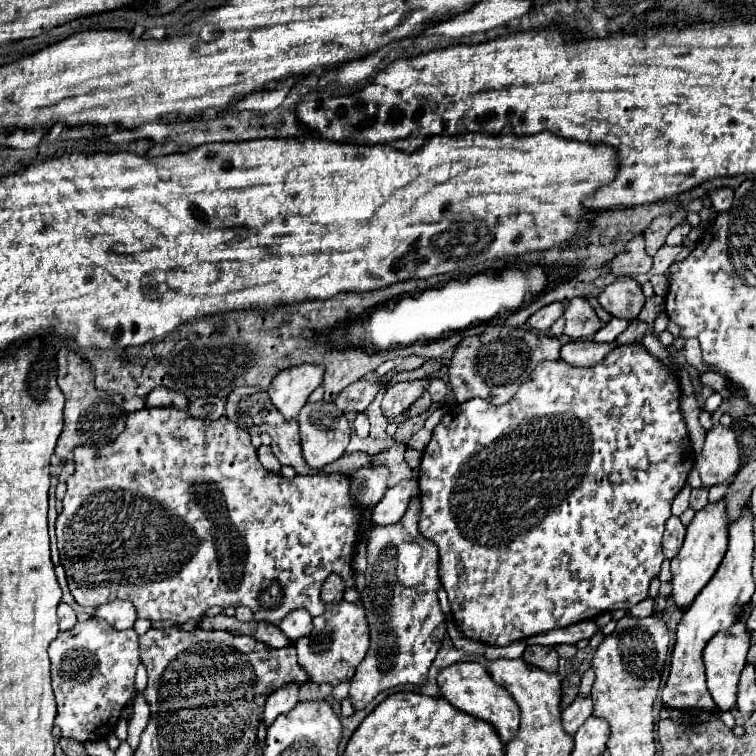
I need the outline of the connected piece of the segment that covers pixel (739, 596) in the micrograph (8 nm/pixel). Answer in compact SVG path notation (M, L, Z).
M747 509L739 521L731 523L729 529L729 549L711 577L711 581L703 587L703 591L695 597L695 601L689 605L689 609L683 613L679 625L677 625L677 641L673 649L673 665L669 673L669 681L661 691L663 703L669 709L703 709L703 711L715 711L715 703L707 691L705 685L705 665L703 665L703 649L709 643L709 639L729 629L743 607L751 601L755 591L755 581L751 575L753 565L753 513Z

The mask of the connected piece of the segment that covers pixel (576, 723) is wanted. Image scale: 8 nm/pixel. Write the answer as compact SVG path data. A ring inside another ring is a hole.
M577 697L565 711L563 711L563 727L567 733L575 733L589 717L593 715L593 701L591 697Z

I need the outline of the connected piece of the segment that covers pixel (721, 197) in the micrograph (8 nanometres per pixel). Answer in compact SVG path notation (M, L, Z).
M721 187L721 189L715 189L711 191L711 203L713 203L713 209L723 213L723 211L729 211L731 203L733 203L733 189L729 187Z

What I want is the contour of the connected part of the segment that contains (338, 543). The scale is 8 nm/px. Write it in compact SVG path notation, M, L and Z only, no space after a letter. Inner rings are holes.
M157 407L157 409L141 409L141 411L129 413L125 431L103 449L79 445L75 449L75 473L67 481L63 509L57 515L59 555L61 555L63 569L67 573L69 591L79 605L99 607L113 599L129 599L137 607L139 617L145 617L151 621L173 621L179 625L185 623L187 619L199 619L213 605L219 605L219 607L245 605L245 607L253 609L257 621L267 621L273 625L279 625L279 621L295 609L307 609L313 617L321 615L325 611L325 603L321 601L319 591L321 591L321 585L327 575L337 573L345 579L347 587L355 585L353 551L355 551L355 543L357 543L357 531L359 531L359 521L357 521L357 511L353 507L353 501L349 497L349 477L347 475L343 475L343 473L309 475L309 477L295 475L293 479L287 479L283 475L271 473L271 471L263 469L263 465L259 463L257 451L251 445L251 435L247 431L239 429L227 417L221 417L217 421L197 419L177 407ZM273 581L281 587L281 599L275 607L263 607L259 601L259 595L261 595L263 587L269 587Z

